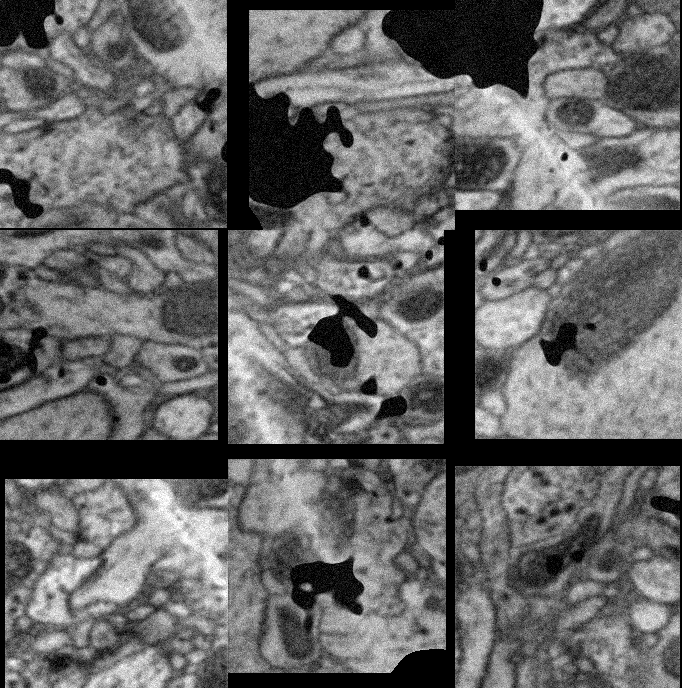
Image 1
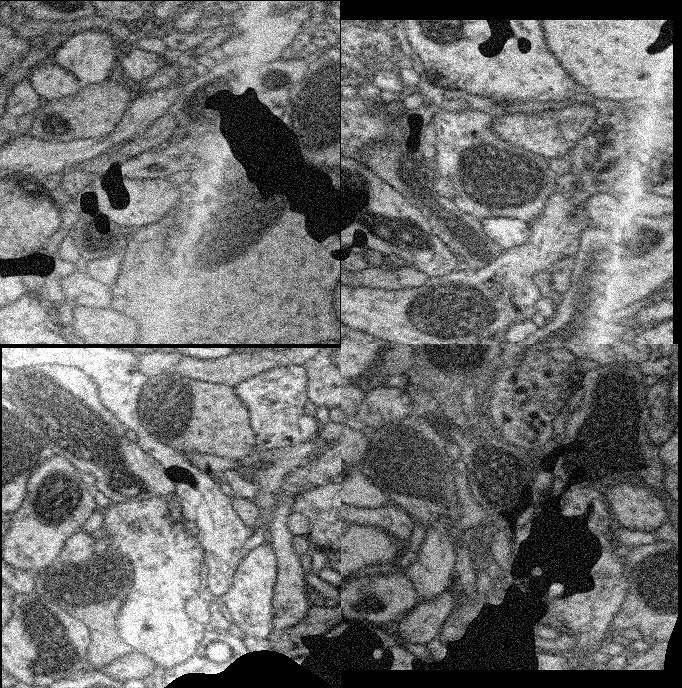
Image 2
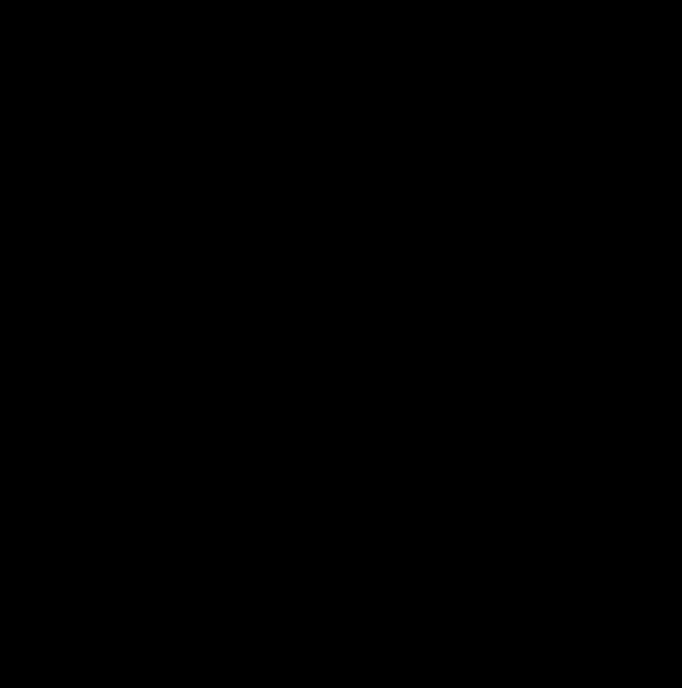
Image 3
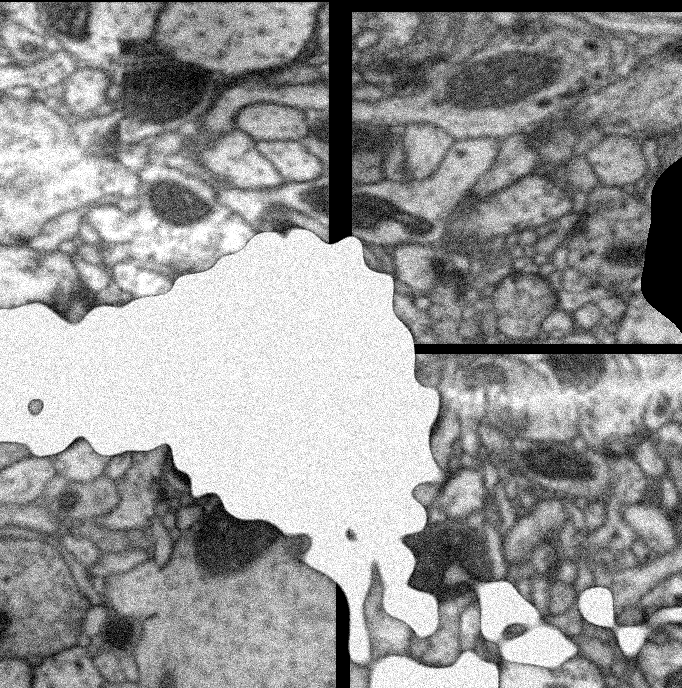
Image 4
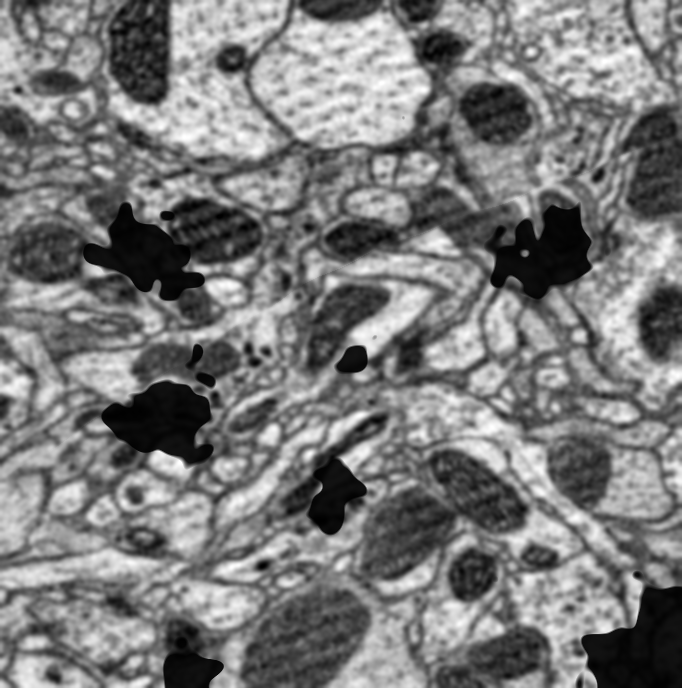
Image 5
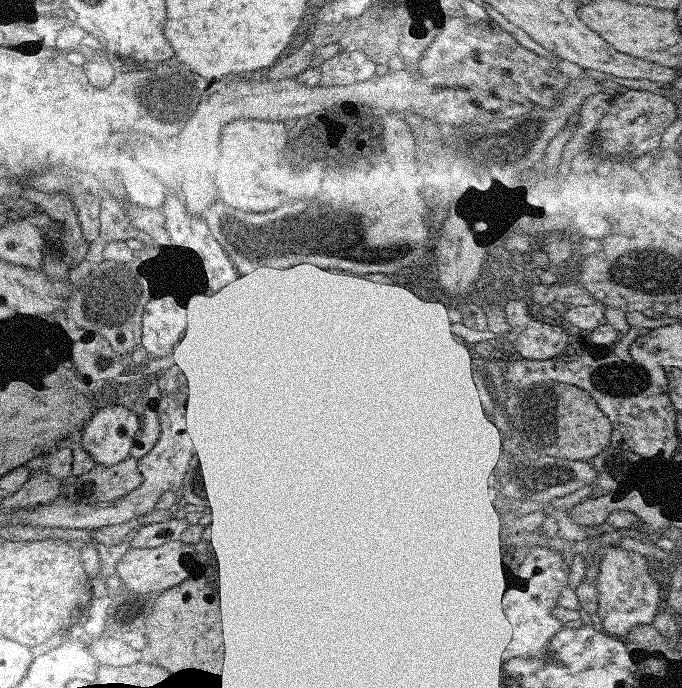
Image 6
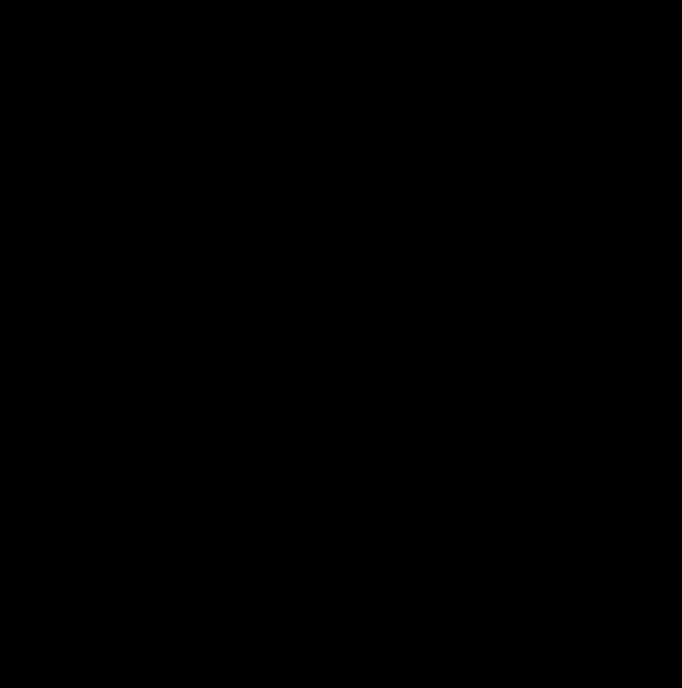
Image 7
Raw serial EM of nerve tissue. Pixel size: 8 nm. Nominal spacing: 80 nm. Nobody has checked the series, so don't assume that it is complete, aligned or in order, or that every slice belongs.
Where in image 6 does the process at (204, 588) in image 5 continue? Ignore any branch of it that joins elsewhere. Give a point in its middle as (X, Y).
(152, 570)

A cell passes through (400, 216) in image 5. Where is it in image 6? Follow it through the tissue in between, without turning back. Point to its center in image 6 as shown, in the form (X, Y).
(236, 140)

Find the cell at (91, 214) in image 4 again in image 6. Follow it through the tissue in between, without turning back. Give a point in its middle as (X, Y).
(140, 187)

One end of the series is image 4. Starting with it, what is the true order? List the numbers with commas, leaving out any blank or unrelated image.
4, 6, 1, 2, 5

